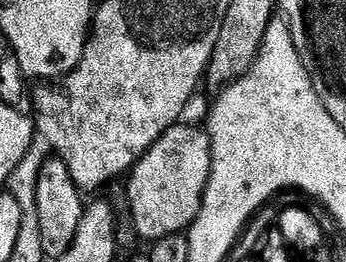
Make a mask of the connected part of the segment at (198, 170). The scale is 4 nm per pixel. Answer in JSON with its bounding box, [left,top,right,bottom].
[126,123,211,243]

